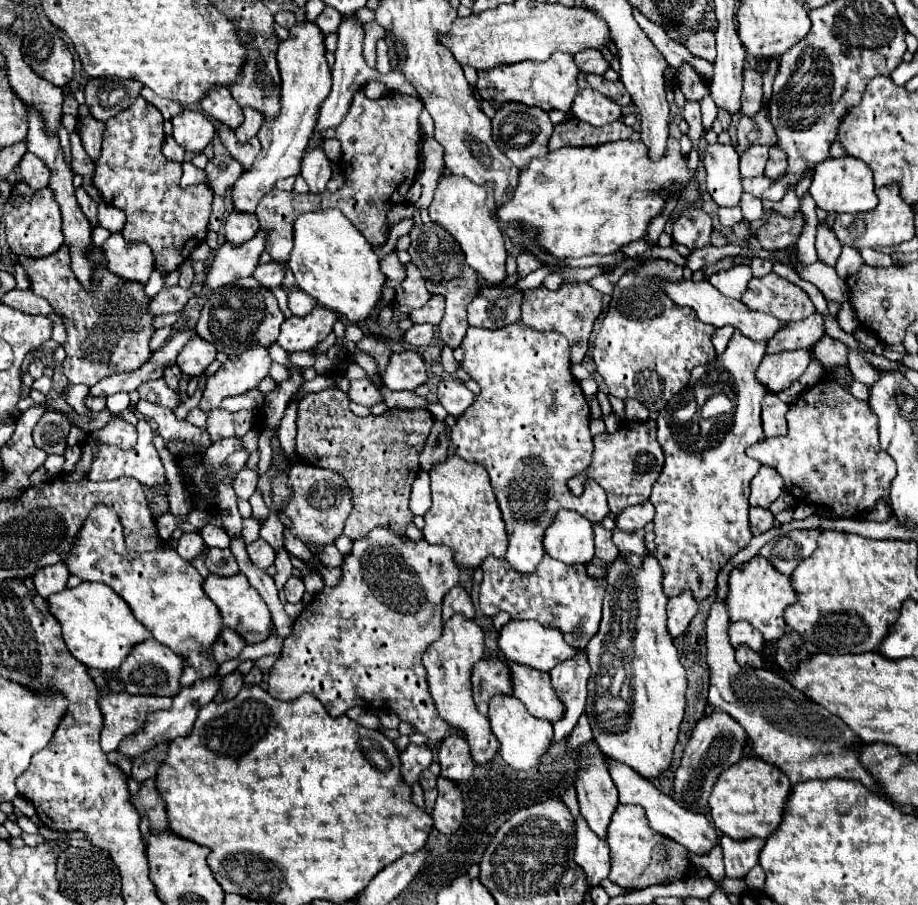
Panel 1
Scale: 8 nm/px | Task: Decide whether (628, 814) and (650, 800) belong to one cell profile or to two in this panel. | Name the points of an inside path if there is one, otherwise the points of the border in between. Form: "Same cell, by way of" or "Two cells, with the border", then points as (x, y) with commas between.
Two cells, with the border (619, 804), (634, 804), (635, 806), (643, 807), (643, 810), (646, 810), (647, 822), (650, 824), (651, 830), (681, 843), (689, 852)

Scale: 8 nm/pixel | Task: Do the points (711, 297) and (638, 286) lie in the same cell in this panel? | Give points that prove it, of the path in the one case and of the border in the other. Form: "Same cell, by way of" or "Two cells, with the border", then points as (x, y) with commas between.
Two cells, with the border (683, 279), (673, 282), (665, 280), (660, 276), (648, 277), (651, 282), (658, 284), (658, 287), (661, 287), (676, 305), (690, 307), (697, 315)

